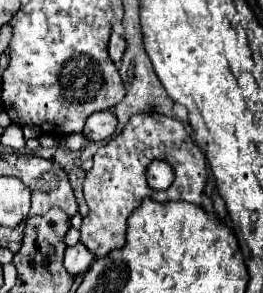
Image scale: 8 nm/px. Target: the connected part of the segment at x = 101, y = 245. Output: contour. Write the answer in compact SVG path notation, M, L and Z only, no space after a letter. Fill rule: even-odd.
M135 114L121 134L101 146L93 156L93 168L83 182L83 194L89 206L89 214L81 224L81 242L97 256L107 256L111 250L125 244L125 228L129 214L141 206L145 198L157 202L187 200L201 204L201 192L207 180L207 160L201 148L193 142L183 122L163 114ZM151 160L167 160L175 170L175 180L167 190L153 190L147 184L145 170Z

